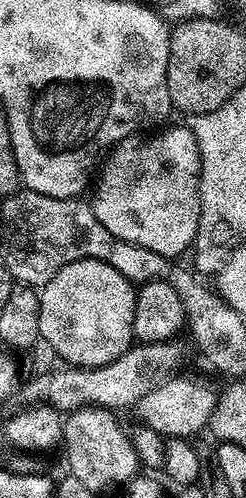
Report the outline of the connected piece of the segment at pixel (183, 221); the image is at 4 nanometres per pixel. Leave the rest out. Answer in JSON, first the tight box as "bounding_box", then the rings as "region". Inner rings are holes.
{"bounding_box":[91,125,201,257],"region":[[[188,125],[168,127],[169,126],[166,126],[164,129],[153,133],[150,139],[141,139],[145,137],[130,137],[124,139],[122,143],[117,144],[116,147],[108,152],[107,158],[100,164],[99,174],[96,176],[95,186],[92,188],[92,191],[94,191],[93,199],[91,198],[91,206],[95,217],[99,217],[99,222],[115,237],[119,237],[123,241],[131,241],[131,245],[139,245],[143,249],[151,249],[160,255],[176,257],[176,255],[183,254],[188,247],[192,248],[197,238],[199,217],[201,216],[201,154],[199,153],[199,141],[195,141],[195,133]]]}

